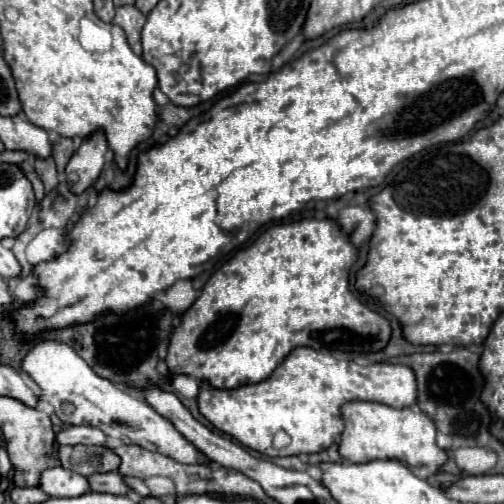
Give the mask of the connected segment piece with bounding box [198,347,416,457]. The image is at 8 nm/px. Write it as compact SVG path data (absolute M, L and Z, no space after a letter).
M310 347L294 349L270 379L242 385L232 391L200 385L200 413L222 433L262 455L284 457L318 453L328 449L344 431L342 405L348 401L376 401L396 409L416 403L416 375L406 365L370 363L358 365L341 351L316 351Z

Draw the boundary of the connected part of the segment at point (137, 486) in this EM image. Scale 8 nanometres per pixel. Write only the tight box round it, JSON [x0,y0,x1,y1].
[126,477,152,499]

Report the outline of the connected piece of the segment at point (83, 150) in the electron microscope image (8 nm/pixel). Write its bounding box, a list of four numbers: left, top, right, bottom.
[66,129,108,193]

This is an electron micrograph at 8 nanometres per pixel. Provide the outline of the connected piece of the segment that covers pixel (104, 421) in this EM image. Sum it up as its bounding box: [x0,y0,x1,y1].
[22,341,208,463]

